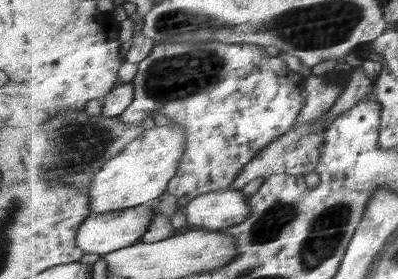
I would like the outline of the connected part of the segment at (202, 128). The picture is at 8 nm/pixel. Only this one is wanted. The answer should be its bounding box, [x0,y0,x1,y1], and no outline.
[120,43,308,208]

